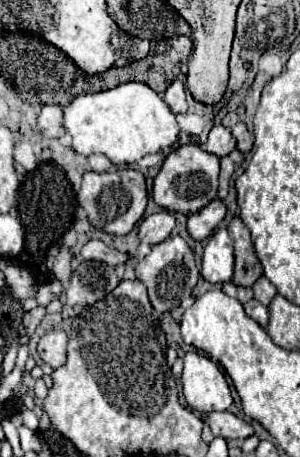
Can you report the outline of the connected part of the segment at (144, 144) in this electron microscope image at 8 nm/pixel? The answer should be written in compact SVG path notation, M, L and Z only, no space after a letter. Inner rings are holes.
M125 82L111 90L77 96L63 108L63 126L65 134L61 138L66 140L45 138L35 121L35 148L38 143L38 148L48 148L51 153L64 153L61 150L70 148L83 156L105 154L117 166L139 162L147 154L155 154L163 148L173 146L179 134L175 114L159 98L157 92L153 92L147 84L141 82ZM41 140L43 146L39 146Z

